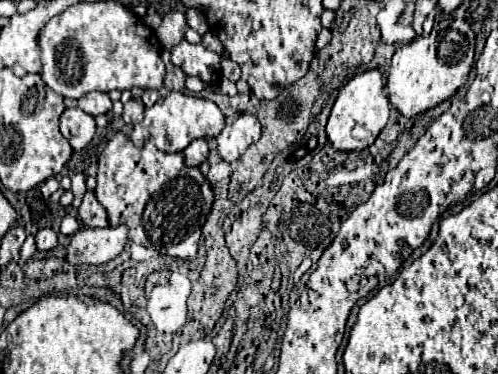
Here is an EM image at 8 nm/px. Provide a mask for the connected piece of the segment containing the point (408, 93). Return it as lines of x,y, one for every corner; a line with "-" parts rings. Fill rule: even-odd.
443,18
433,26
431,34
397,48
387,78
391,106
403,116
415,116
435,108
467,82
467,74
473,66
473,52
475,32
467,20
459,18

